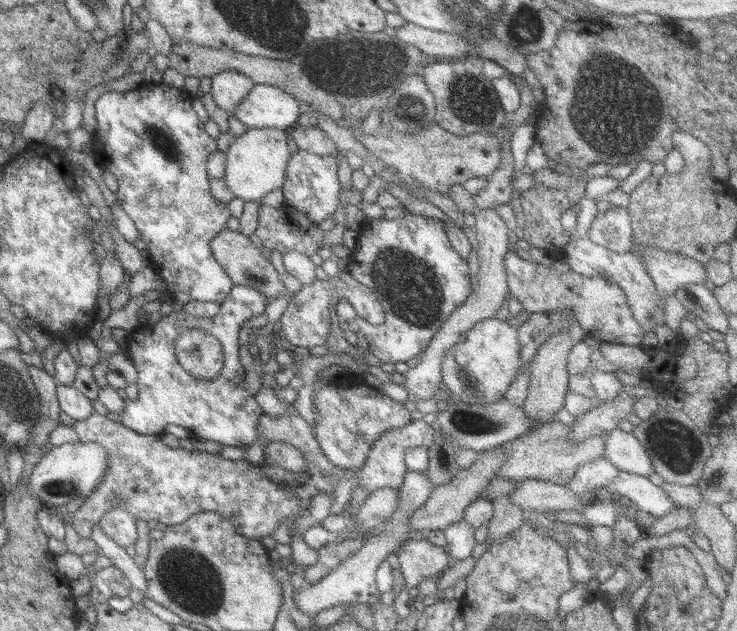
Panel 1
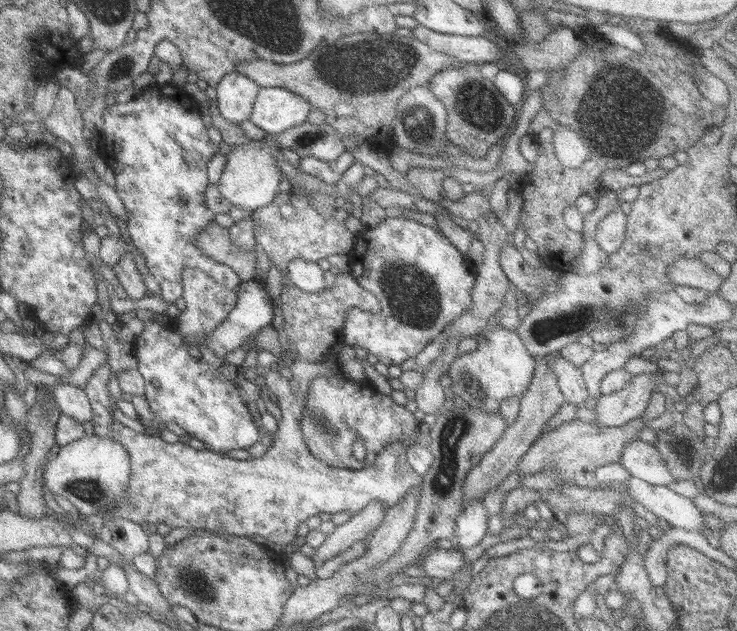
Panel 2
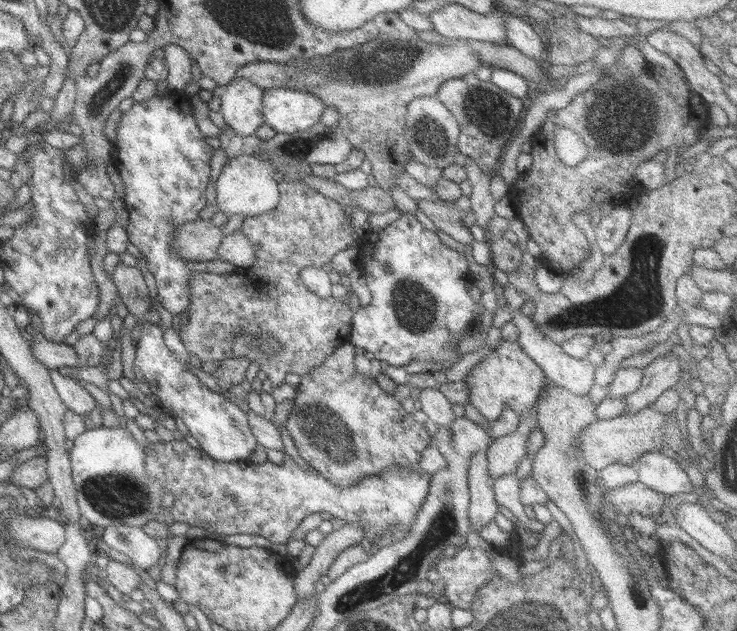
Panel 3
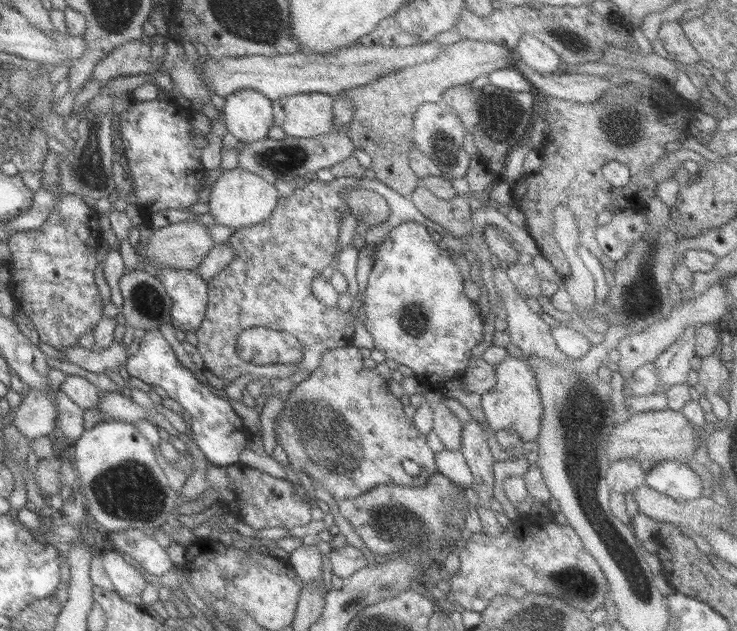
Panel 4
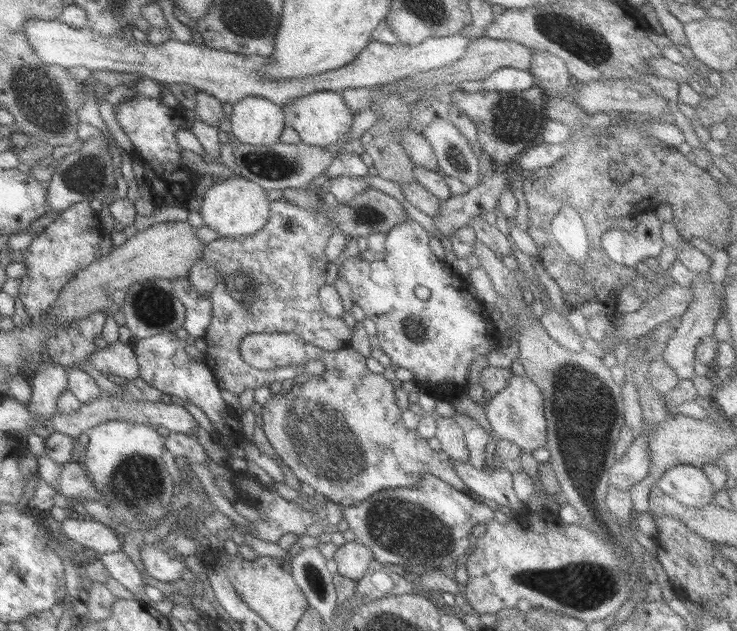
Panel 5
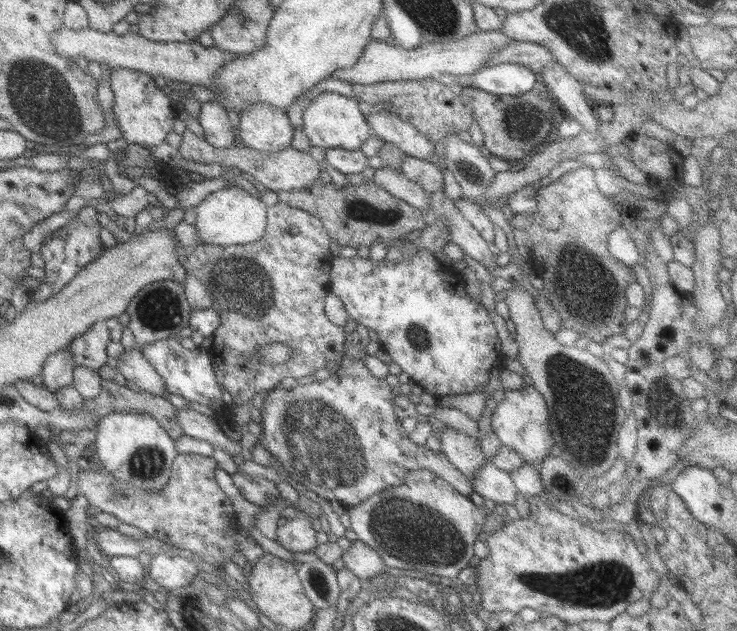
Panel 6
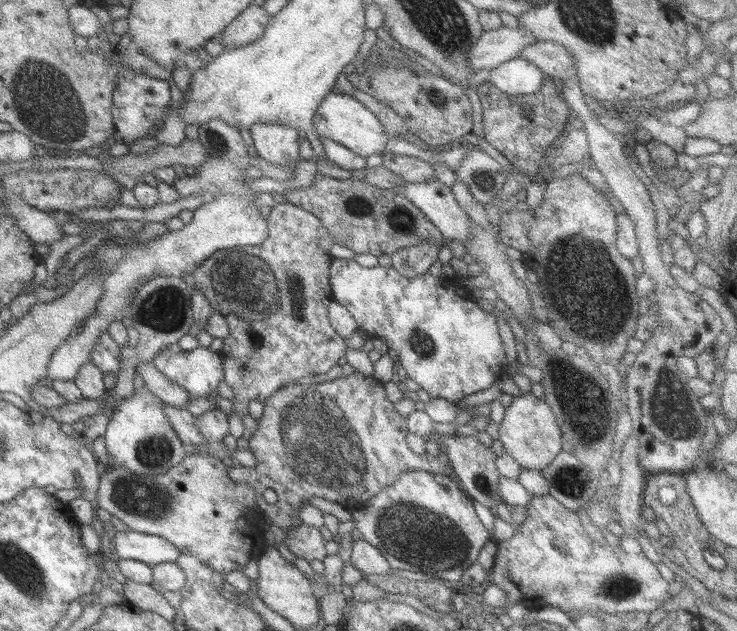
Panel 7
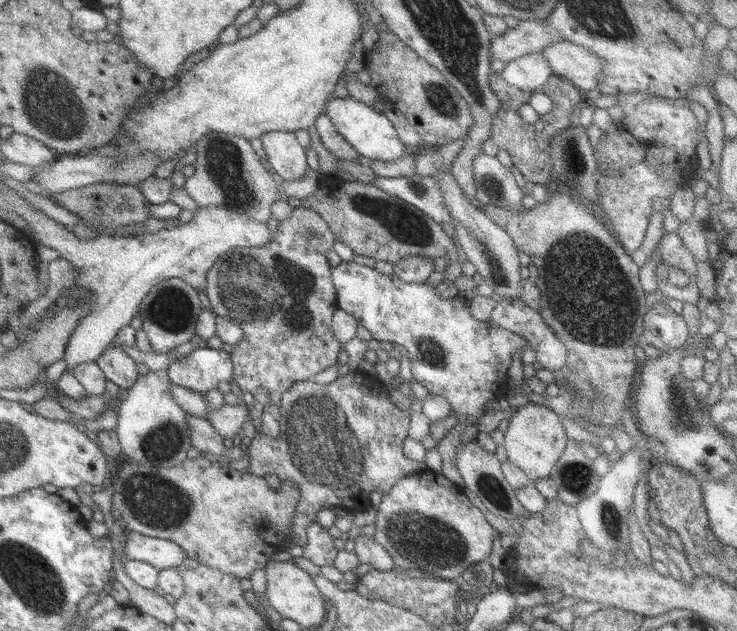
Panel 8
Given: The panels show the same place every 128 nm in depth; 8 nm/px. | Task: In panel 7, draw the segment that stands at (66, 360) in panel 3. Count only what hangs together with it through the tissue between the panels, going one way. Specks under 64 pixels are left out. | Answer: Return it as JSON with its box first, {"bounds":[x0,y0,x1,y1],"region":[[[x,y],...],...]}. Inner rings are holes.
{"bounds":[136,362,191,408],"region":[[[152,362],[138,364],[136,373],[144,379],[145,388],[152,392],[154,396],[160,398],[164,404],[176,408],[187,408],[191,400],[191,394],[166,378]]]}

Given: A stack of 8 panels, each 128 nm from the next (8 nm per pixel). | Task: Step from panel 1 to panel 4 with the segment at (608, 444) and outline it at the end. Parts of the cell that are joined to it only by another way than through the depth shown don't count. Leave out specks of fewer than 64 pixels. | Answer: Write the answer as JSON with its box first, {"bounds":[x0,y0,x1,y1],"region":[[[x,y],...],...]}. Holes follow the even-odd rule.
{"bounds":[644,460,705,503],"region":[[[670,460],[658,462],[650,471],[646,471],[644,482],[656,492],[686,503],[702,496],[705,487],[688,464]]]}

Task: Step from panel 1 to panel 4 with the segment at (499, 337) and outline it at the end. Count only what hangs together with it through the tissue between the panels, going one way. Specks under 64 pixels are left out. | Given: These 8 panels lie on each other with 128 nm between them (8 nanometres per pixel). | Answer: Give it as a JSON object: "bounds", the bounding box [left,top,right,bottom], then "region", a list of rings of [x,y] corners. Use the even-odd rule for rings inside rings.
{"bounds":[482,355,543,444],"region":[[[509,355],[494,366],[496,386],[486,394],[482,394],[482,408],[488,424],[495,432],[513,430],[521,440],[521,444],[537,440],[543,406],[540,391],[535,377],[535,371],[528,366],[527,359],[517,359]]]}

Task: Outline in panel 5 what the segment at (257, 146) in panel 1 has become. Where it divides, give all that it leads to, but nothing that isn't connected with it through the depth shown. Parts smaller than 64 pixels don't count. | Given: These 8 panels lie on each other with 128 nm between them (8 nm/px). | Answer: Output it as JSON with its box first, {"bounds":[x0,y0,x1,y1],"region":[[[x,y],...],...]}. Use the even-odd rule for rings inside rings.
{"bounds":[200,174,270,238],"region":[[[237,174],[224,181],[215,182],[200,197],[200,214],[203,226],[216,232],[219,238],[240,238],[256,234],[267,221],[270,212],[270,201],[267,191],[262,186]]]}

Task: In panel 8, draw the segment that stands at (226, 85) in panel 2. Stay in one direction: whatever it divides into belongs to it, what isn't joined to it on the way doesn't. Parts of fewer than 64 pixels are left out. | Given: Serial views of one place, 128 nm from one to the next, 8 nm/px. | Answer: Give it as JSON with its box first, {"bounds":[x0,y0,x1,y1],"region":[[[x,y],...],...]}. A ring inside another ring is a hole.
{"bounds":[260,132,309,182],"region":[[[270,132],[262,135],[260,140],[271,172],[290,182],[306,176],[309,167],[306,152],[294,133]]]}

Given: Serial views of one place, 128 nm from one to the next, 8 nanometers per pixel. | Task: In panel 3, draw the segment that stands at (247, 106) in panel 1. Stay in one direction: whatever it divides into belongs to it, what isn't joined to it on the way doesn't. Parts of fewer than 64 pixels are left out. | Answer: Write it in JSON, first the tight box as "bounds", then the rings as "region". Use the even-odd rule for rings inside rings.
{"bounds":[263,88,327,134],"region":[[[286,88],[263,91],[264,122],[279,134],[310,129],[321,120],[327,106],[315,94]]]}

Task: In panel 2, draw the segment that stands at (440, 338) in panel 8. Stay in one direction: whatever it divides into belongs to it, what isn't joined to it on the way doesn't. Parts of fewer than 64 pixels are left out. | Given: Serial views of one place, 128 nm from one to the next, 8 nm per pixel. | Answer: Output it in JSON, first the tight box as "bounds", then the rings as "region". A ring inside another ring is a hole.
{"bounds":[343,216,476,367],"region":[[[407,216],[386,217],[375,228],[368,227],[356,234],[356,242],[347,256],[351,275],[362,288],[374,294],[380,310],[367,313],[360,309],[350,309],[343,326],[343,342],[351,347],[364,348],[388,367],[400,366],[406,360],[415,358],[471,306],[471,291],[476,278],[472,264],[444,235]]]}

